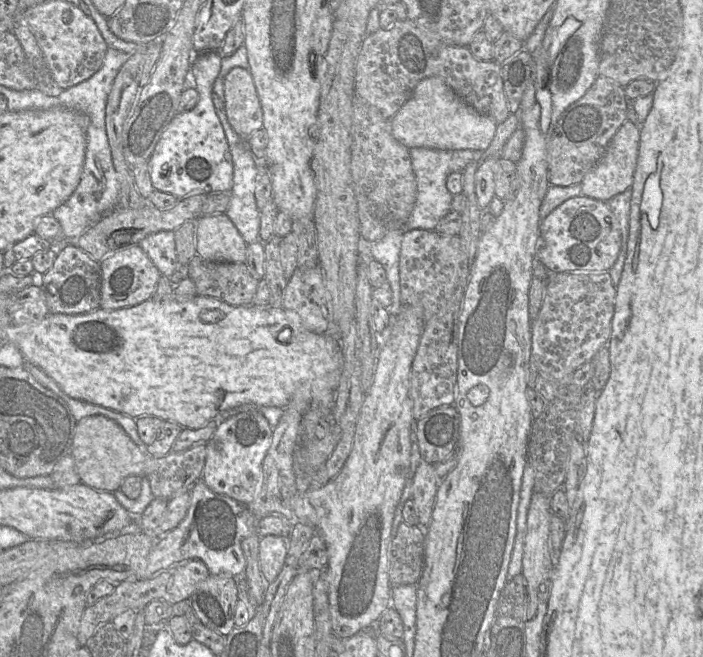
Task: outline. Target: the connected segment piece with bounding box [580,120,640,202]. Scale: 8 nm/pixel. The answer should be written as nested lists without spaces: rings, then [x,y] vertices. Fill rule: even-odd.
[[[627,120],[612,138],[602,159],[582,179],[580,183],[582,195],[607,202],[630,189],[637,165],[639,143],[640,125]]]

